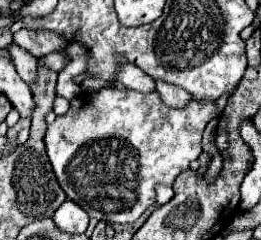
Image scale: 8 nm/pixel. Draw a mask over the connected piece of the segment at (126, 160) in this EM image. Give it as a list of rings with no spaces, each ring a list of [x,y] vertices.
[[[102,88],[92,94],[82,92],[70,102],[66,116],[58,116],[48,124],[46,152],[58,184],[68,200],[74,200],[78,206],[82,206],[90,218],[116,224],[132,224],[146,212],[148,206],[154,204],[154,186],[172,186],[174,178],[200,156],[202,132],[214,114],[214,102],[200,104],[190,100],[190,104],[182,110],[168,108],[162,104],[158,92],[142,94],[118,88]]]

